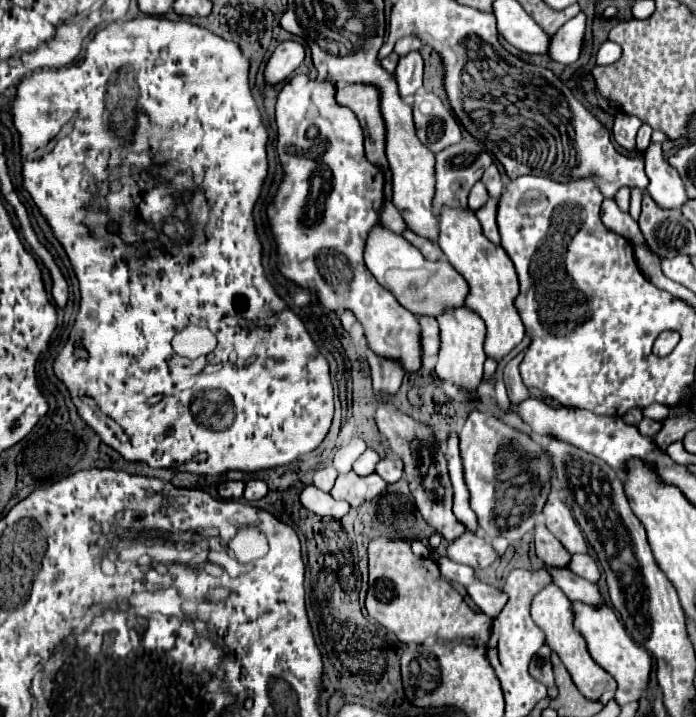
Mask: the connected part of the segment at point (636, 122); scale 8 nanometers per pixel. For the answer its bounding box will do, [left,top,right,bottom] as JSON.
[612,112,642,151]

